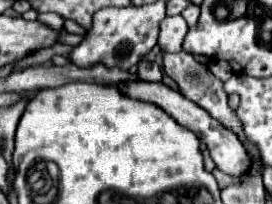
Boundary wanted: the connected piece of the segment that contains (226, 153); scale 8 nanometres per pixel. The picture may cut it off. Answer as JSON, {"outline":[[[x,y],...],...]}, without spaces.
{"outline":[[[128,81],[128,85],[116,85],[122,95],[128,95],[132,99],[138,99],[138,101],[148,101],[148,103],[154,103],[158,105],[160,109],[164,109],[172,119],[176,119],[180,125],[184,125],[186,129],[194,131],[198,135],[200,141],[204,141],[204,145],[208,147],[210,151],[210,157],[212,161],[216,163],[216,167],[232,177],[242,177],[250,165],[250,157],[244,149],[244,145],[240,143],[240,139],[230,131],[230,129],[224,129],[214,117],[210,117],[200,105],[194,105],[192,101],[188,101],[186,97],[182,97],[178,91],[166,87],[164,83],[152,83],[152,81]]]}

